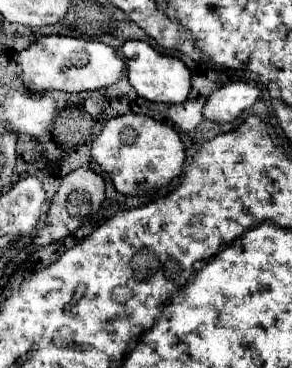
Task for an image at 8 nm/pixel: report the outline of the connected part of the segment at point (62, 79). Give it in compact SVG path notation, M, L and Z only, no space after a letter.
M49 35L35 41L19 55L19 65L23 69L21 79L29 91L43 93L43 91L65 91L65 93L81 93L81 91L95 91L117 83L125 73L125 61L97 39L83 39L83 37L63 37L63 35Z

